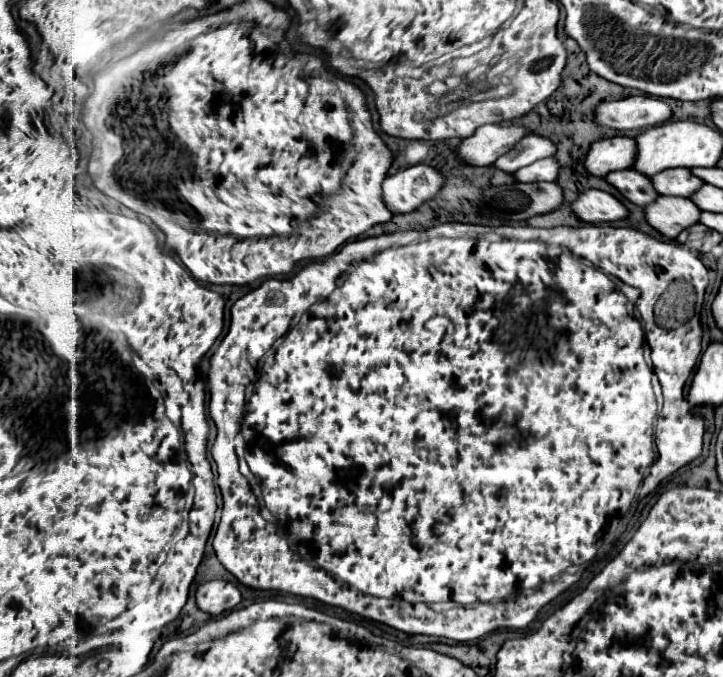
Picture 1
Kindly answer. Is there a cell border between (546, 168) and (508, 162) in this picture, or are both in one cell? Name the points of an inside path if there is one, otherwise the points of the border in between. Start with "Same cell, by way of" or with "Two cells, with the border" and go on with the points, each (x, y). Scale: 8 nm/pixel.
Two cells, with the border (514, 174), (519, 169), (522, 169), (527, 165), (532, 165), (533, 163), (535, 163), (535, 161), (540, 161), (541, 159), (556, 156)

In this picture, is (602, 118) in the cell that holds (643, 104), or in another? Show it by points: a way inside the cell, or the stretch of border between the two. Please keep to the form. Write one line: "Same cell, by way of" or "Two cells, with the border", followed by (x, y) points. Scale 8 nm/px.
Same cell, by way of (635, 106)

